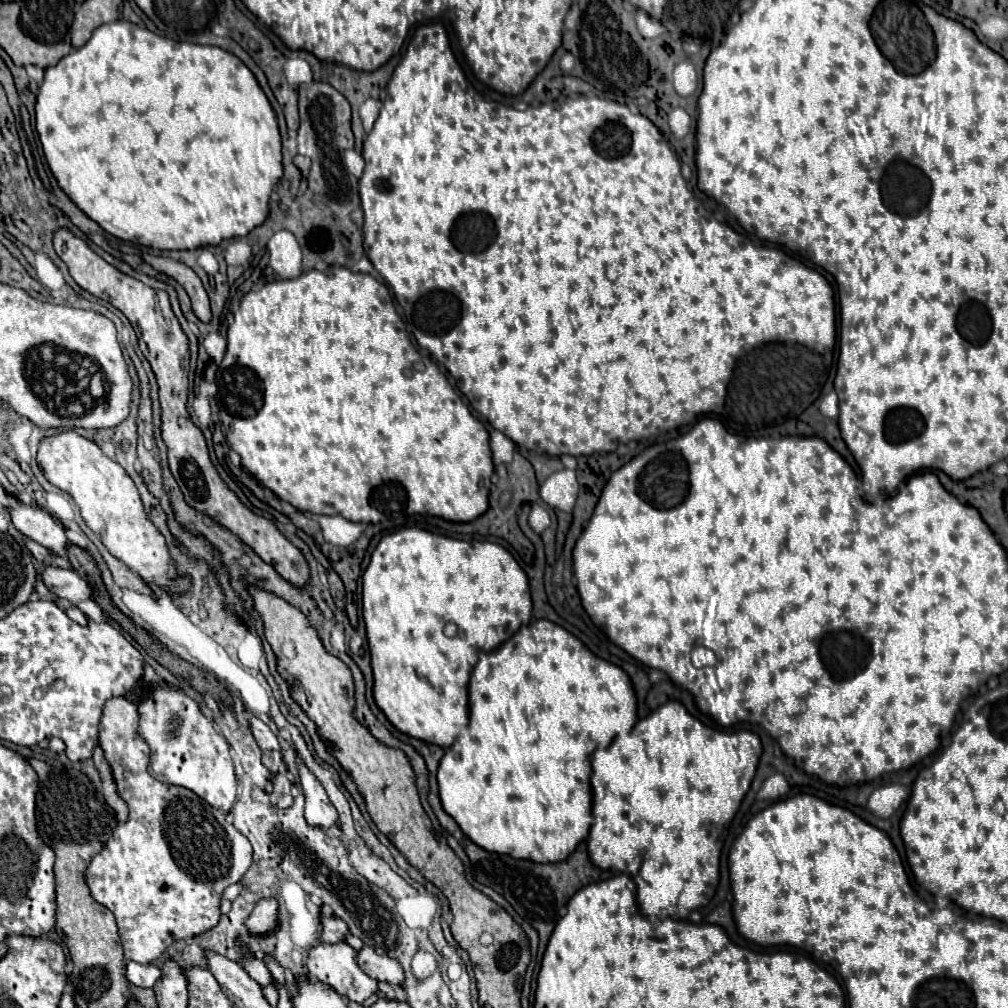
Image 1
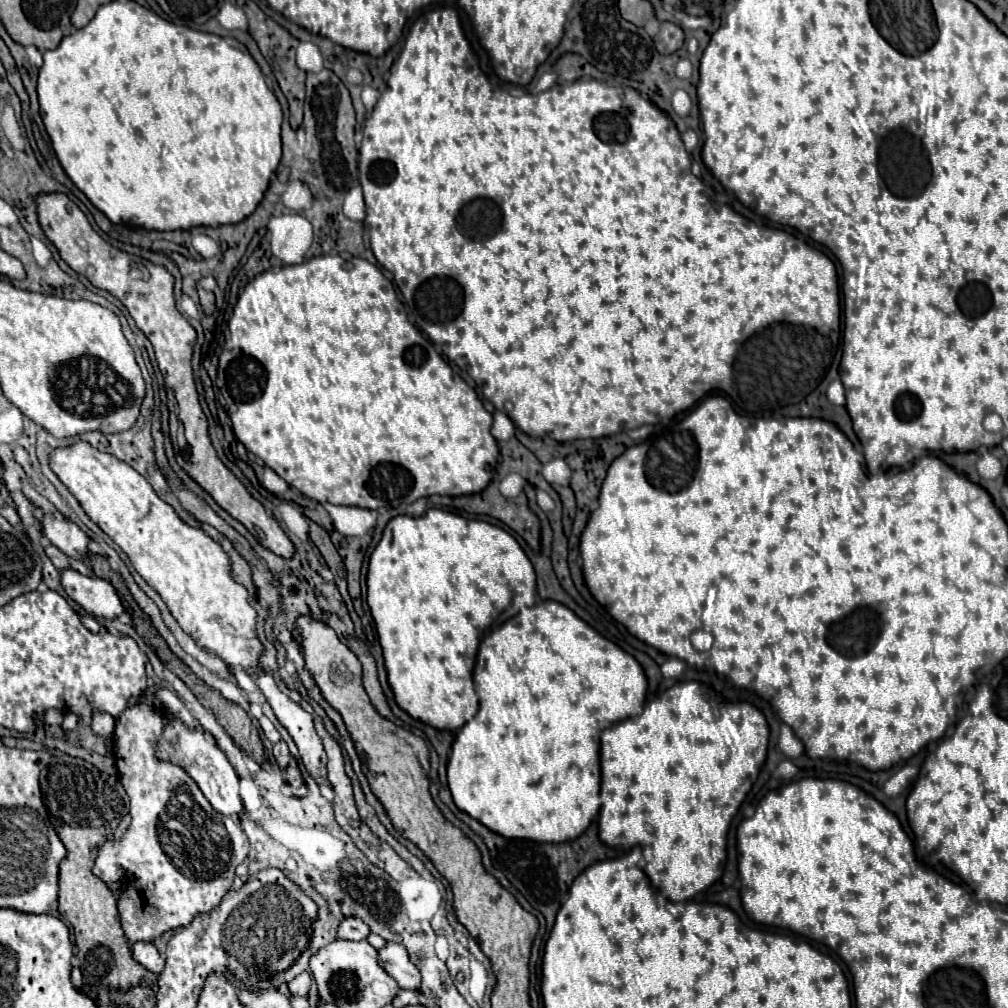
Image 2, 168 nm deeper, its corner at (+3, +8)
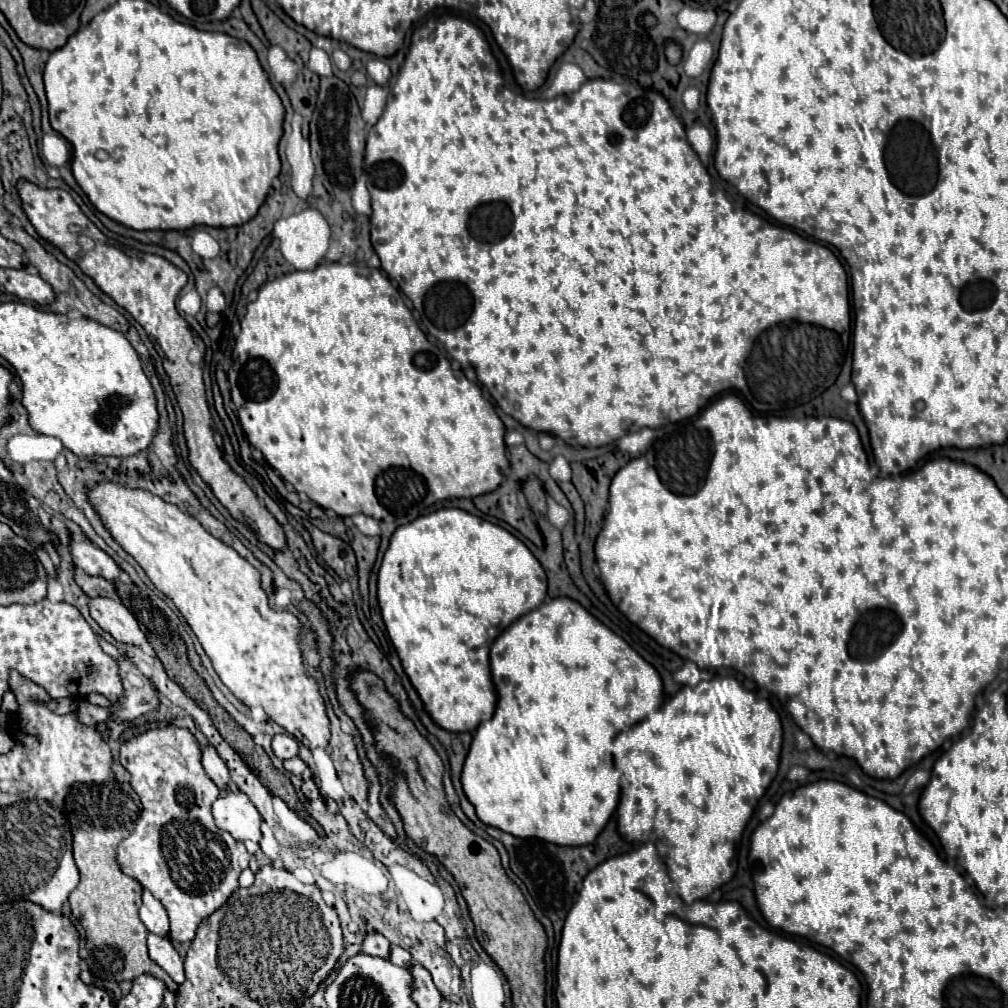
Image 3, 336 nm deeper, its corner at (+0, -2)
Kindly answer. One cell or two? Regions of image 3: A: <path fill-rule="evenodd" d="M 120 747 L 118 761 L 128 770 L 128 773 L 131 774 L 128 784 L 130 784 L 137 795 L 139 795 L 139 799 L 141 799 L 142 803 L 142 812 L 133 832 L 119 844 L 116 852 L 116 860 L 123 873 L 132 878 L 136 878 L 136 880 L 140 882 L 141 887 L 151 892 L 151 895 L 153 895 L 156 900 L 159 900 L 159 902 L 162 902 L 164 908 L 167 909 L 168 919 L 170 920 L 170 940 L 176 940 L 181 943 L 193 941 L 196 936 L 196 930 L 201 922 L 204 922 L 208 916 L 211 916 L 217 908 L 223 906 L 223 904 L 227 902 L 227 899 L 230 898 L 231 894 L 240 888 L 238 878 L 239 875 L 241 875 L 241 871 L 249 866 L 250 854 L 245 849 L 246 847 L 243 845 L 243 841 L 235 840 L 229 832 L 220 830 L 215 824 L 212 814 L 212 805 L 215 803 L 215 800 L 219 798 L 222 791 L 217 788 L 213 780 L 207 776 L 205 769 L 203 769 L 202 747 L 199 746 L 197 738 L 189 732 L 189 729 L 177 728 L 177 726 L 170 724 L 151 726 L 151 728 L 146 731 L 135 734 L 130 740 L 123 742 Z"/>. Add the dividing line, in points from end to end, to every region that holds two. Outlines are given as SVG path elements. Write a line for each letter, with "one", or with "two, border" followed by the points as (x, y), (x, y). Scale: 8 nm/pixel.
A: one

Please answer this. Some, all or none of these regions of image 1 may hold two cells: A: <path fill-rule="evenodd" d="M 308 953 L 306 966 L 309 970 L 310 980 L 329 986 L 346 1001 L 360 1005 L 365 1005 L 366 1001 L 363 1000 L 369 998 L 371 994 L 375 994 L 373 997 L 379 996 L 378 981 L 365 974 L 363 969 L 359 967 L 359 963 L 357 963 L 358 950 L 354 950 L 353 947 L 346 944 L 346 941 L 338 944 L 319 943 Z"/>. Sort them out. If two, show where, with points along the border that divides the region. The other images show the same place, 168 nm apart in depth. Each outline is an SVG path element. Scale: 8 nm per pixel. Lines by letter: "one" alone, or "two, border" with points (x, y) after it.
A: one

